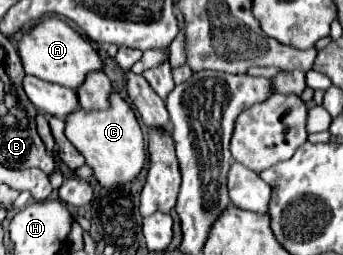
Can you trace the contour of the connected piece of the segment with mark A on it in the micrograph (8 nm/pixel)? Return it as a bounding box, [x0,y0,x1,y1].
[16,16,102,88]

